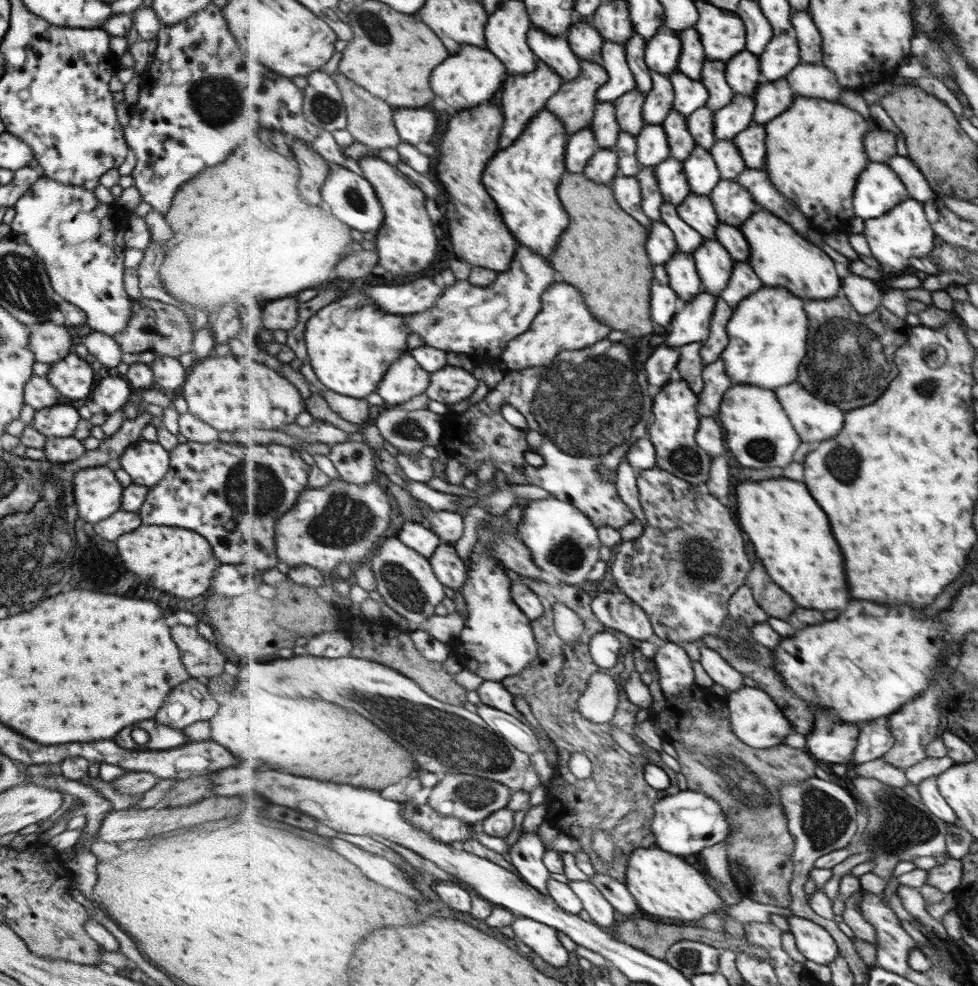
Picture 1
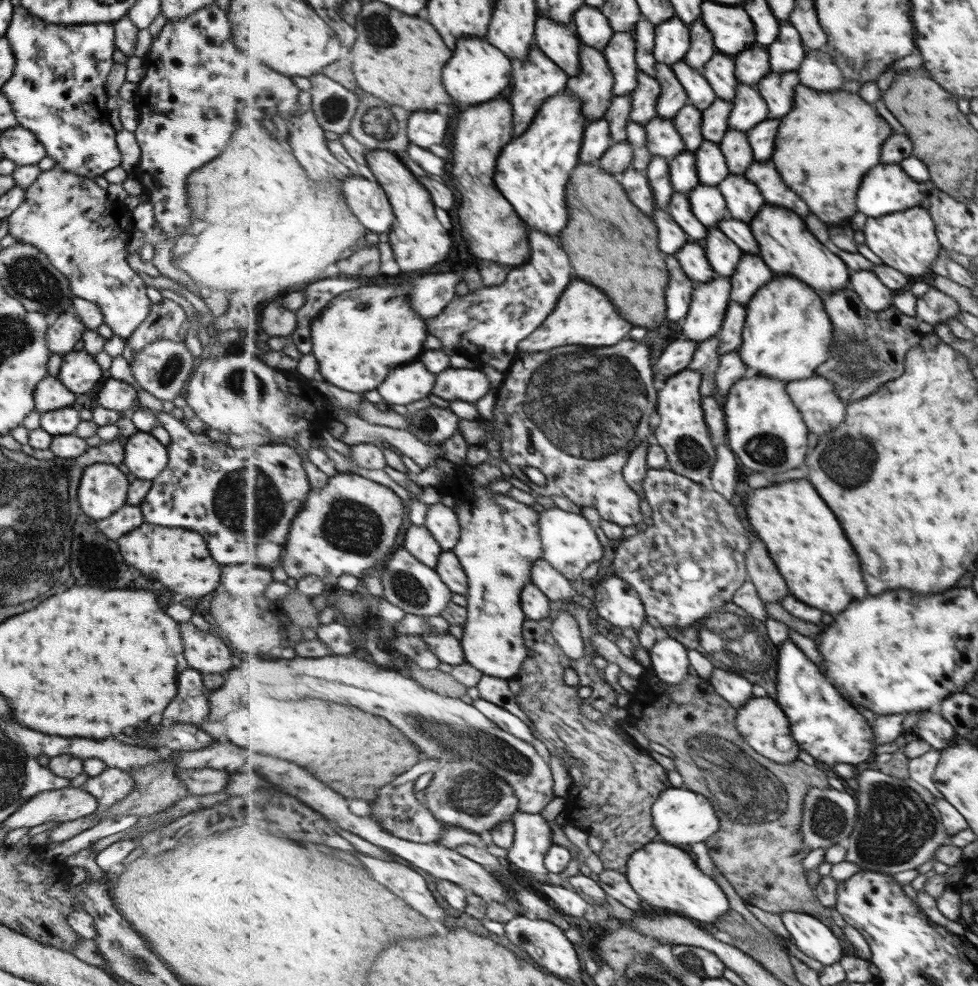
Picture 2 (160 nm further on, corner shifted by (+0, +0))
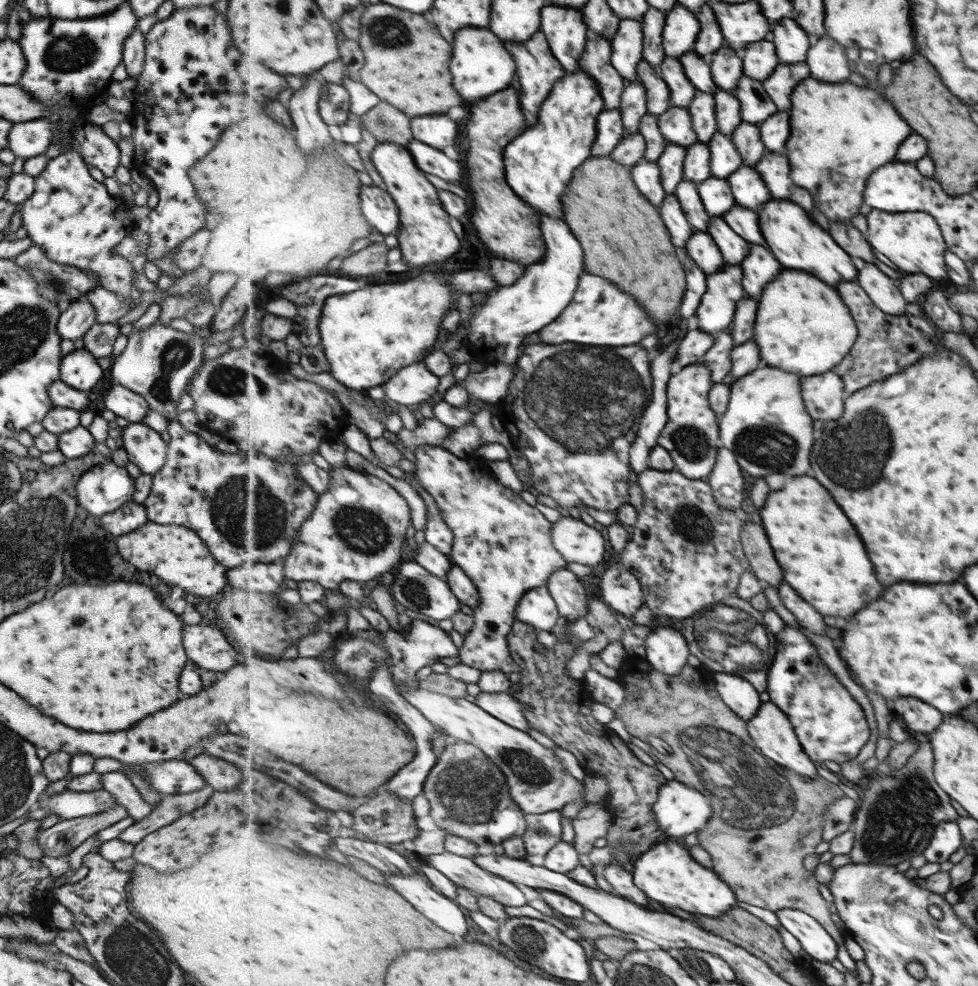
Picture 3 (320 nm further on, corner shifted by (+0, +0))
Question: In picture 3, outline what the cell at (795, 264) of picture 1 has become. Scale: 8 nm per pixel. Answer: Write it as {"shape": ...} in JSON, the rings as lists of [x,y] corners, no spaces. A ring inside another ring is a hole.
{"shape":[[[789,200],[770,201],[759,212],[759,225],[768,240],[767,247],[786,269],[797,268],[805,271],[807,266],[808,273],[834,287],[847,280],[857,280],[858,270],[853,264],[853,258],[837,244],[838,242],[831,236],[832,233],[821,228],[813,220],[812,214],[799,204]]]}

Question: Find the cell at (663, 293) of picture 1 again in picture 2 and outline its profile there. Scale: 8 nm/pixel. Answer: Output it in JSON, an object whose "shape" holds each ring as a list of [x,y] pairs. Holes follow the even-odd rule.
{"shape":[[[675,255],[667,256],[670,270],[670,284],[666,288],[666,300],[669,308],[667,321],[682,322],[689,314],[696,284],[683,270]]]}

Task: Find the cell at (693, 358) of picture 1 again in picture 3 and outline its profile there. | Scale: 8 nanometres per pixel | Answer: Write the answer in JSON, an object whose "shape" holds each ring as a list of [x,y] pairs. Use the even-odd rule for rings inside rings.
{"shape":[[[727,330],[716,338],[713,348],[703,356],[701,362],[711,369],[713,384],[723,382],[725,376],[732,374],[731,355],[735,347],[733,335]]]}

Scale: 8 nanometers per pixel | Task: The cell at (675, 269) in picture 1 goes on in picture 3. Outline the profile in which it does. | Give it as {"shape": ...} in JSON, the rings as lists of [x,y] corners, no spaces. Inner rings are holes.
{"shape":[[[695,230],[688,240],[687,252],[689,256],[708,274],[719,271],[727,262],[723,252],[719,250],[717,242],[709,232]]]}

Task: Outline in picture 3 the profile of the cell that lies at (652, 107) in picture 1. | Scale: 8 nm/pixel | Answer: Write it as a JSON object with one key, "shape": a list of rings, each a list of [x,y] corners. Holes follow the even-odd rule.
{"shape":[[[666,55],[659,73],[671,89],[672,106],[688,108],[696,97],[698,88],[688,79],[681,59]]]}

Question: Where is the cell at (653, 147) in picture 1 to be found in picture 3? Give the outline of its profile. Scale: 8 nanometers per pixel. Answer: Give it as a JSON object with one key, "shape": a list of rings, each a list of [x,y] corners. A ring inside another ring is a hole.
{"shape":[[[672,106],[660,115],[659,126],[670,143],[687,148],[699,142],[694,120],[688,108]]]}

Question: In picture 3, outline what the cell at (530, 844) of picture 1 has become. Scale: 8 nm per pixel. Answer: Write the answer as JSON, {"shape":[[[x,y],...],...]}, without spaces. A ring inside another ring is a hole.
{"shape":[[[561,811],[543,814],[526,814],[528,827],[524,832],[527,859],[531,864],[543,866],[549,851],[561,842],[563,836],[563,814]]]}

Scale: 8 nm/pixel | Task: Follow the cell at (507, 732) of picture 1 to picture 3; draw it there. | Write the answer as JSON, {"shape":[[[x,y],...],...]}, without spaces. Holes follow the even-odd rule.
{"shape":[[[481,692],[476,697],[476,704],[484,708],[487,712],[499,720],[505,721],[513,728],[523,732],[531,730],[530,722],[524,713],[524,707],[519,700],[515,700],[512,694],[491,694],[491,692]]]}

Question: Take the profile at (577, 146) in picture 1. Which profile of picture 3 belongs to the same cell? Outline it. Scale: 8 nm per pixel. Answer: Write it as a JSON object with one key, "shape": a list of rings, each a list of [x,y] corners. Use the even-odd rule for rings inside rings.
{"shape":[[[621,109],[604,110],[598,119],[597,140],[592,146],[596,157],[611,155],[626,135]]]}

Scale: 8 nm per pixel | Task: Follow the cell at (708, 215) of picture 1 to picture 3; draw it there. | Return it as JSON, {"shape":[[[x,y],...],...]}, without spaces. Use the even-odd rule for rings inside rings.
{"shape":[[[711,176],[697,188],[699,188],[699,196],[703,200],[705,210],[711,218],[723,217],[737,205],[731,184],[727,179]]]}

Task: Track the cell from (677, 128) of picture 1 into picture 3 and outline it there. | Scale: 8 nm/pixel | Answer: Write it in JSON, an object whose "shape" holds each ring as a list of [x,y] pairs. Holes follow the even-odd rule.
{"shape":[[[698,90],[688,109],[694,120],[694,127],[699,137],[699,142],[709,143],[718,131],[719,126],[715,96]]]}

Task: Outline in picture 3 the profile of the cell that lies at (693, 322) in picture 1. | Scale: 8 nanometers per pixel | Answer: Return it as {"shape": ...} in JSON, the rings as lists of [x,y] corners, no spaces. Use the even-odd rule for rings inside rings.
{"shape":[[[725,264],[716,273],[708,275],[708,289],[698,308],[698,329],[708,333],[729,330],[738,302],[746,296],[741,265]]]}

